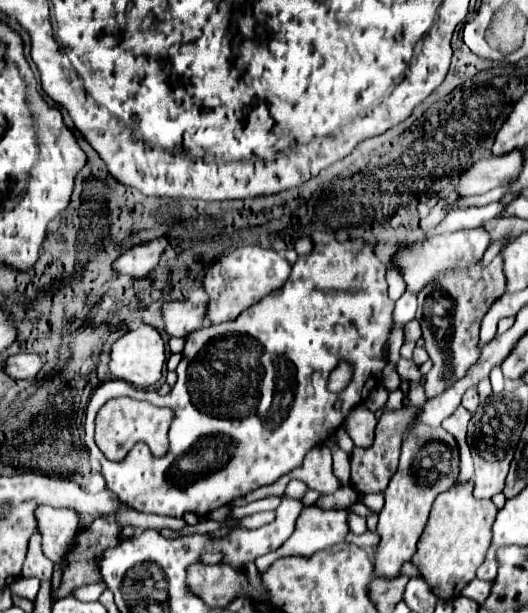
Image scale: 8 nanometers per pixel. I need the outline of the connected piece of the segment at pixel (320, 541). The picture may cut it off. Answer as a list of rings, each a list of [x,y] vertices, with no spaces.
[[[316,505],[304,507],[290,539],[286,539],[278,549],[256,559],[258,571],[266,571],[280,557],[312,555],[324,547],[332,547],[344,541],[348,533],[346,515],[348,511],[324,511]]]

